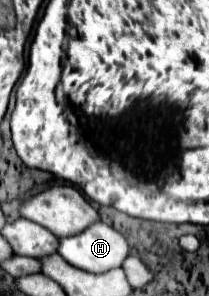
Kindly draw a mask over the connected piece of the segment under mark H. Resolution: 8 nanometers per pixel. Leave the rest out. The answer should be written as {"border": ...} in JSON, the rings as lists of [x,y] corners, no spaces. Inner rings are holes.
{"border":[[[96,222],[82,234],[60,238],[58,252],[72,266],[100,274],[120,268],[124,258],[128,258],[130,246],[112,226]]]}

